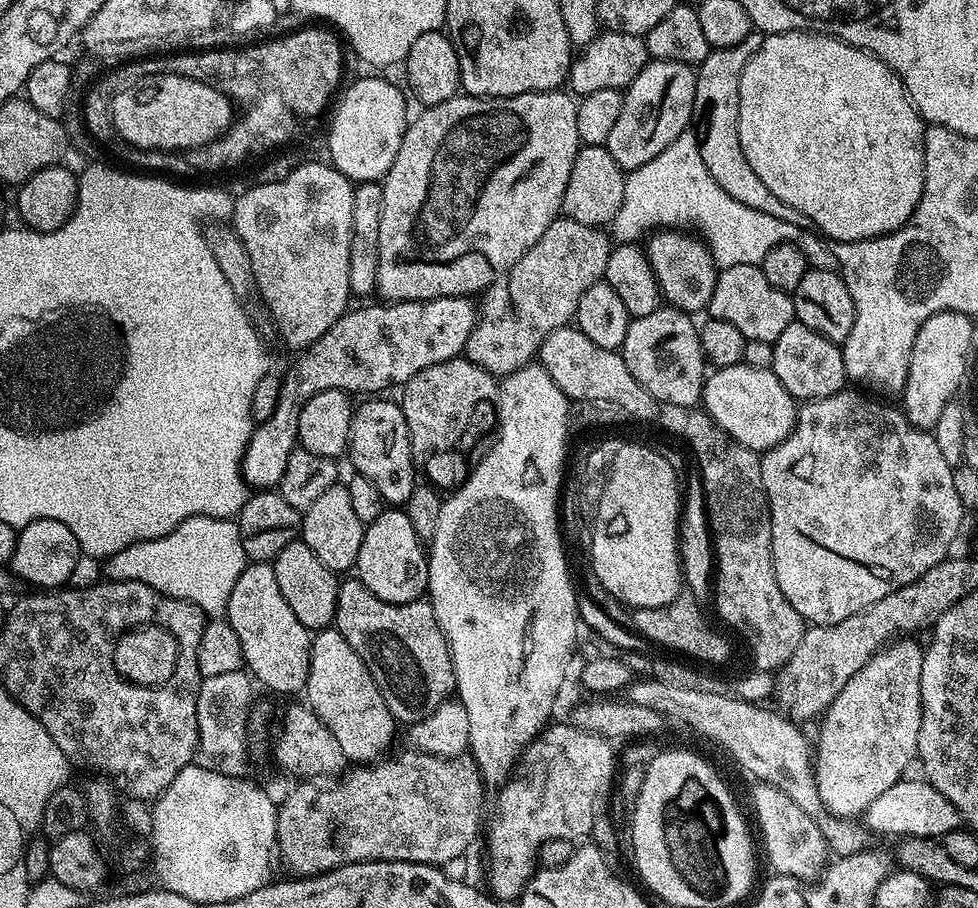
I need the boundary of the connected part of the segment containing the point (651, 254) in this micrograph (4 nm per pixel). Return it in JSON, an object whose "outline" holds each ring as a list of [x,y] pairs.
{"outline":[[[656,230],[647,237],[646,253],[656,281],[660,287],[661,297],[671,307],[680,311],[696,314],[696,311],[707,309],[714,294],[718,265],[712,257],[712,249],[704,243],[699,235],[687,236],[684,230]]]}

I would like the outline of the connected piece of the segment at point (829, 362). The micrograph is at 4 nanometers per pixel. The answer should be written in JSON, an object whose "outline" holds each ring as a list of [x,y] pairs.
{"outline":[[[799,322],[786,326],[786,330],[778,334],[773,344],[745,340],[743,363],[758,370],[771,368],[778,382],[782,382],[782,386],[786,386],[786,390],[798,402],[830,398],[830,394],[838,394],[846,388],[844,353],[841,345],[822,338],[822,334]]]}

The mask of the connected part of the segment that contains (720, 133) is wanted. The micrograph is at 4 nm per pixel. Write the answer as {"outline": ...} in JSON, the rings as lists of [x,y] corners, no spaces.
{"outline":[[[754,30],[738,46],[717,48],[709,51],[708,56],[695,69],[696,89],[694,90],[694,106],[692,118],[696,140],[700,143],[702,162],[706,162],[706,170],[710,170],[710,178],[740,202],[742,206],[752,204],[752,174],[748,172],[750,163],[744,164],[746,159],[739,142],[739,79],[742,77],[743,67],[755,52],[762,46],[765,37]]]}

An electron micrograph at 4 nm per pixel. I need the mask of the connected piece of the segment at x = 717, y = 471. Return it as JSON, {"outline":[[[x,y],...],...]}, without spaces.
{"outline":[[[702,418],[702,454],[694,457],[703,481],[708,529],[714,553],[714,603],[716,612],[732,628],[744,632],[752,660],[759,671],[772,674],[784,664],[802,641],[806,622],[786,602],[778,586],[772,561],[772,512],[762,486],[761,453],[710,428]]]}

